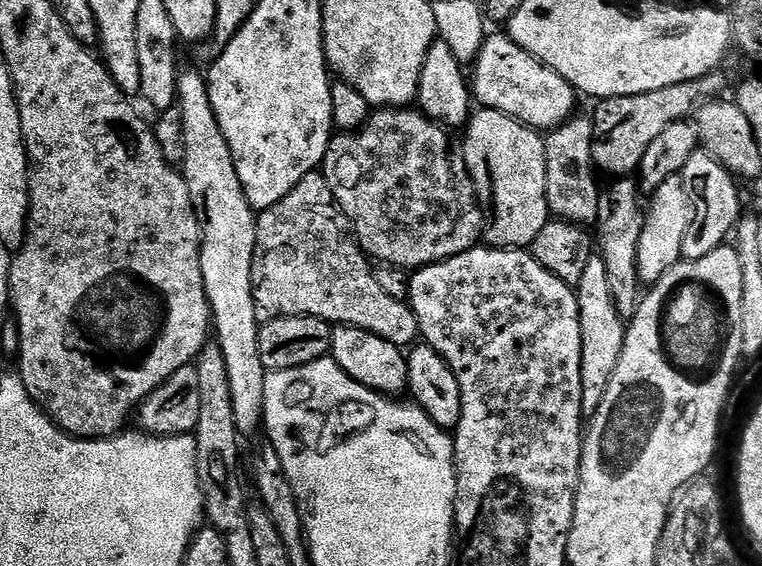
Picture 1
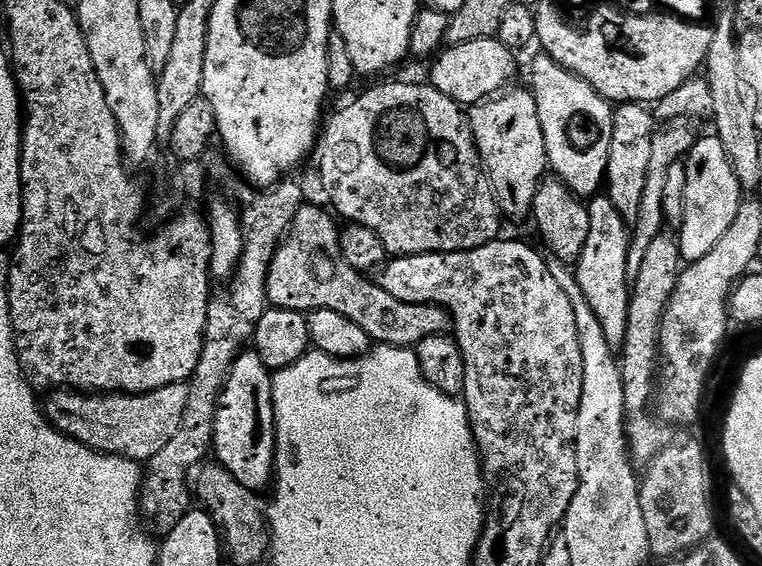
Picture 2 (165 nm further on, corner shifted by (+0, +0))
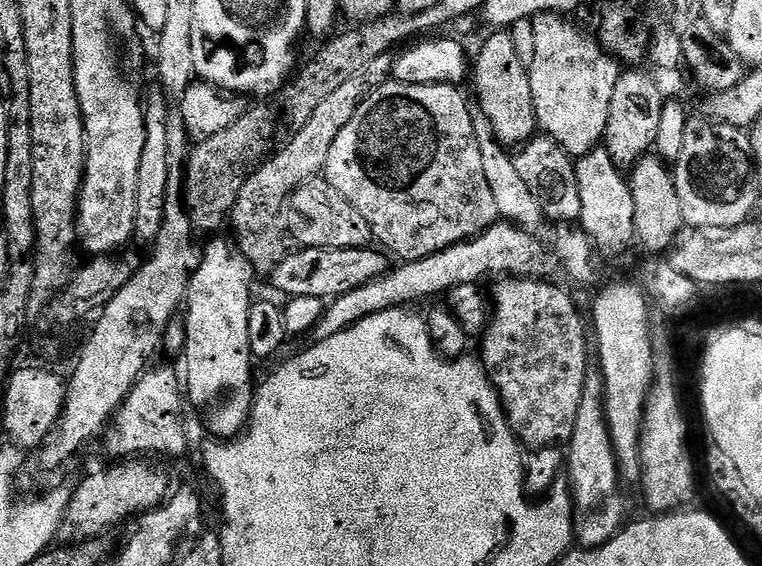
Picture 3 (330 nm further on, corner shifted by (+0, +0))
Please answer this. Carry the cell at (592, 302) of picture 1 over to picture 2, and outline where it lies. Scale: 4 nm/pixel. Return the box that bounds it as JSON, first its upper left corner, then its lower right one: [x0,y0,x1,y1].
[574,194,630,349]

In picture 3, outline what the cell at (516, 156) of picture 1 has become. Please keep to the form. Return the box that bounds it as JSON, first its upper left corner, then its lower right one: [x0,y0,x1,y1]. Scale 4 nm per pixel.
[474,30,537,146]

